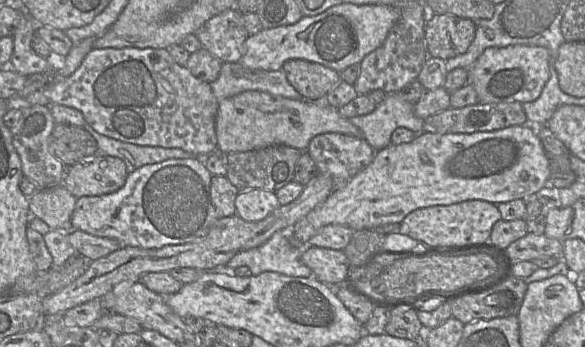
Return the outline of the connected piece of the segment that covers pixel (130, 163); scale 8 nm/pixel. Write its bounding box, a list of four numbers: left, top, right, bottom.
[82,123,195,174]

